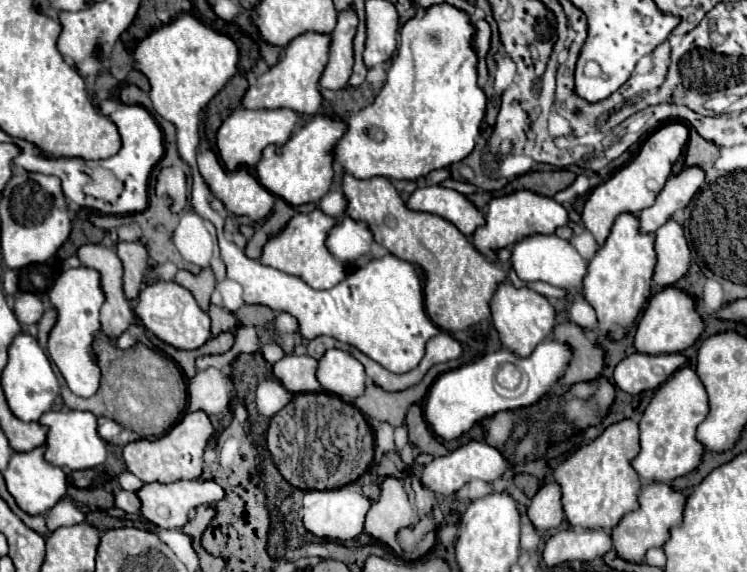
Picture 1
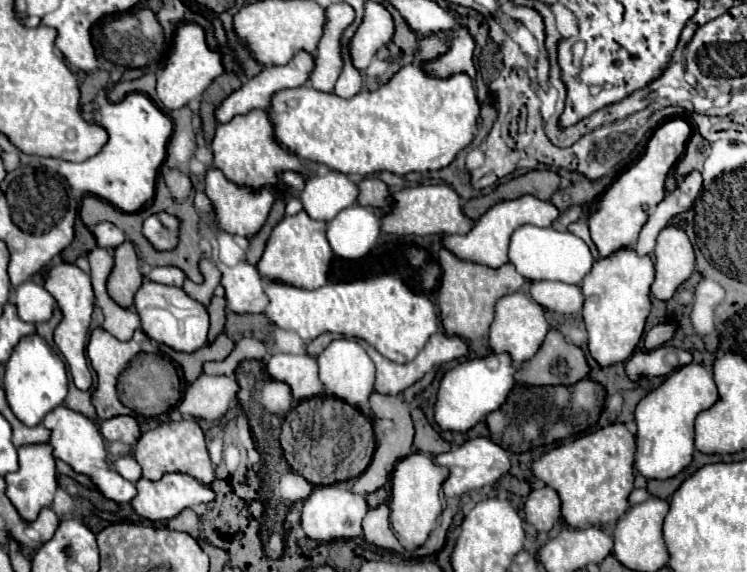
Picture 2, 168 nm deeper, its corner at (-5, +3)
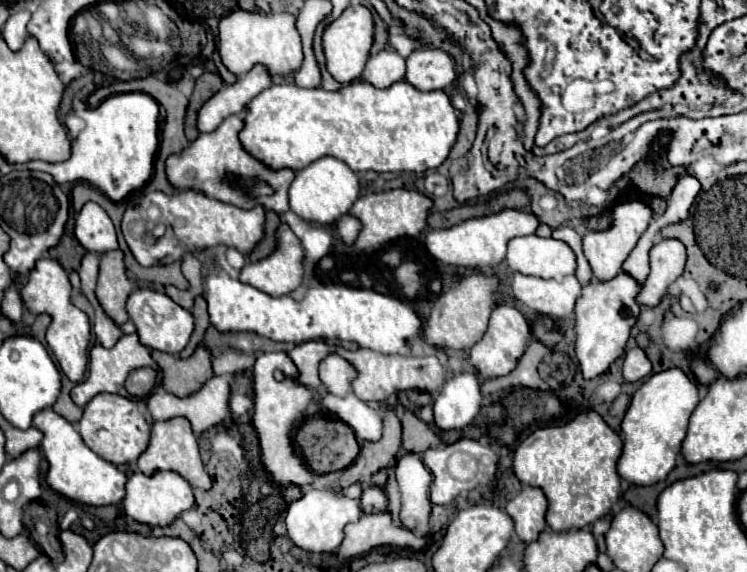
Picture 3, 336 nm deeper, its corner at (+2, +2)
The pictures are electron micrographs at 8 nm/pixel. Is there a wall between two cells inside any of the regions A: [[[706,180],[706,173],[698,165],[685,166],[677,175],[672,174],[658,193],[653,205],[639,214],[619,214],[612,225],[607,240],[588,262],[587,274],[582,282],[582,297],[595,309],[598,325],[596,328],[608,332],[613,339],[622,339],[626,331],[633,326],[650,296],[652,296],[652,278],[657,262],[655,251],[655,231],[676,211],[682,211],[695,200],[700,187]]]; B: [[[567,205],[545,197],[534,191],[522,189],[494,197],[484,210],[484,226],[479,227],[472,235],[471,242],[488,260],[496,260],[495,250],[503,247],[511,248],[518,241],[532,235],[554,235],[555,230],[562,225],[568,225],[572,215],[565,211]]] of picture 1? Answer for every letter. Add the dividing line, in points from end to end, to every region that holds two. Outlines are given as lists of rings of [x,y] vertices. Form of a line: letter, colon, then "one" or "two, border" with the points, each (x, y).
A: two, border (638, 214), (639, 228), (643, 232), (653, 234)
B: one

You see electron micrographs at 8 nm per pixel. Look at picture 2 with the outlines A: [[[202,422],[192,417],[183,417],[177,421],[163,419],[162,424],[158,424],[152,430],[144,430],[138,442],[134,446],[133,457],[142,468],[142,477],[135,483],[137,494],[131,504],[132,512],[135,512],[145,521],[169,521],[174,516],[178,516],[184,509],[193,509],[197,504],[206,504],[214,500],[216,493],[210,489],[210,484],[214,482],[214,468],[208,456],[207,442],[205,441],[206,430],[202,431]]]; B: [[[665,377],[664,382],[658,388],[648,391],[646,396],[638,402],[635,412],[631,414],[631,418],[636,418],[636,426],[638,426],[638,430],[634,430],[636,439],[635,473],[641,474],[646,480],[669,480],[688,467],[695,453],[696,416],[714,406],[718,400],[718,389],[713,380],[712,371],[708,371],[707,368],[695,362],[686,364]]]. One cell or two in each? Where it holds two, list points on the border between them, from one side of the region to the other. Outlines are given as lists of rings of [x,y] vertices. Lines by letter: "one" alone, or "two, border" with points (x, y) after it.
A: two, border (142, 477), (154, 480), (165, 473), (178, 471), (187, 473), (208, 485)
B: one

